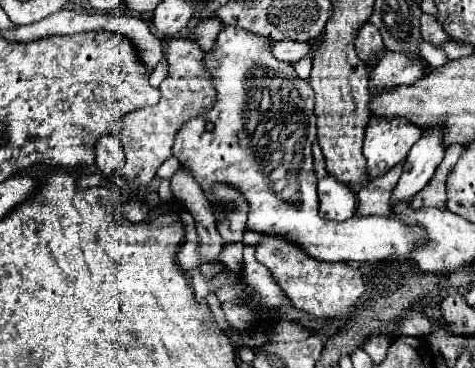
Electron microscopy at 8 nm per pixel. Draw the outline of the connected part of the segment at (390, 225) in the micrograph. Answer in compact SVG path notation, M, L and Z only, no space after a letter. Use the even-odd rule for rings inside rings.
M224 27L220 31L220 35L216 37L216 51L214 53L206 53L206 67L210 69L212 77L214 77L214 87L218 91L216 95L216 103L214 107L208 111L206 117L196 117L192 121L188 121L176 135L176 141L174 141L174 157L192 171L192 175L196 177L196 181L202 185L202 191L210 191L210 187L218 181L222 183L228 183L232 187L236 187L244 199L248 201L250 205L250 215L248 215L248 223L246 223L246 229L252 229L252 231L258 231L258 233L270 233L270 235L284 235L288 239L292 239L294 243L298 243L310 257L318 259L318 261L384 261L384 259L408 259L408 261L414 261L414 251L426 241L426 233L422 231L422 227L418 225L408 225L408 223L402 223L402 219L394 219L394 217L352 217L348 221L326 221L322 217L318 217L318 203L316 203L316 175L312 171L312 143L316 141L316 117L314 117L314 93L312 93L312 87L300 79L292 65L290 63L282 63L278 59L274 59L274 55L270 53L270 41L260 37L260 35L254 35L250 31L244 31L244 29L238 29L238 27ZM206 121L212 121L214 123L214 129L212 131L206 131ZM288 185L296 185L296 195L292 199L284 199L284 189Z

